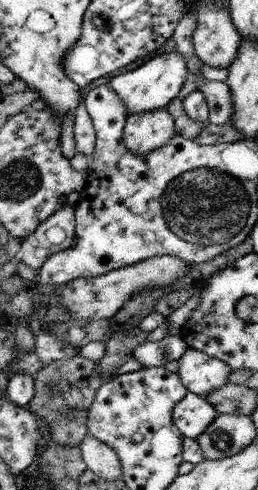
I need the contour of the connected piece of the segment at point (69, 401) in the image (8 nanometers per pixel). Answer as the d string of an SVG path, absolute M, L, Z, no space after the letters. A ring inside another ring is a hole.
M74 356L50 362L34 375L35 394L27 408L45 419L50 428L51 442L61 447L77 448L88 435L88 411L105 381L100 363Z

